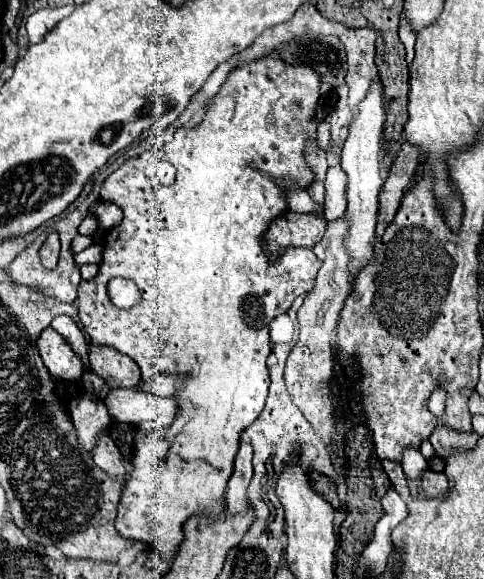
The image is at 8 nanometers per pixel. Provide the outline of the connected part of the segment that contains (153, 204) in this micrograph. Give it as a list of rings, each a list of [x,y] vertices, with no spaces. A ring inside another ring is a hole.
[[[263,56],[257,58],[255,62],[249,62],[247,66],[239,66],[235,68],[227,80],[221,84],[219,92],[209,100],[207,112],[201,120],[201,124],[193,130],[185,130],[179,128],[173,136],[171,142],[163,144],[159,148],[159,155],[150,156],[150,150],[140,154],[138,157],[127,160],[119,170],[115,170],[101,188],[101,200],[111,202],[115,206],[119,206],[123,210],[123,220],[119,226],[111,228],[107,238],[105,238],[105,250],[103,250],[103,260],[99,264],[99,272],[93,280],[81,280],[79,284],[79,320],[85,328],[85,332],[91,338],[91,344],[97,346],[113,346],[115,350],[127,354],[131,360],[137,362],[137,366],[141,368],[141,380],[153,380],[155,376],[161,374],[177,374],[177,376],[185,376],[181,384],[177,384],[177,390],[173,394],[173,400],[177,402],[177,414],[171,426],[167,428],[151,428],[143,434],[143,438],[139,438],[134,444],[134,455],[132,458],[133,472],[129,476],[129,480],[123,486],[123,494],[121,494],[121,502],[119,502],[119,514],[117,514],[117,522],[115,528],[121,536],[125,538],[133,538],[133,540],[141,540],[145,544],[151,544],[155,548],[161,550],[163,560],[171,560],[171,554],[177,550],[177,546],[183,540],[183,524],[189,516],[199,514],[199,510],[207,512],[209,516],[215,516],[223,510],[223,494],[227,488],[227,480],[233,474],[233,460],[239,448],[239,436],[241,432],[255,422],[255,418],[259,416],[259,410],[263,410],[263,402],[267,398],[267,388],[269,388],[269,370],[267,370],[267,356],[271,352],[269,346],[269,324],[275,316],[287,312],[291,308],[291,302],[313,290],[315,286],[315,278],[317,272],[321,268],[321,260],[313,254],[313,250],[309,248],[285,248],[281,252],[281,256],[277,260],[269,260],[265,246],[263,246],[263,236],[269,228],[269,222],[273,222],[279,214],[283,214],[287,210],[287,202],[283,198],[283,190],[279,188],[279,184],[275,182],[275,178],[287,178],[291,182],[297,184],[297,188],[309,188],[315,182],[315,176],[303,156],[305,146],[309,142],[317,144],[315,134],[317,134],[317,120],[315,120],[315,108],[319,102],[319,88],[321,88],[321,76],[303,64],[287,64],[283,62],[279,56]],[[157,160],[167,160],[175,166],[177,176],[175,182],[171,186],[161,186],[157,184],[157,180],[153,176],[149,176],[149,168],[157,162]],[[111,278],[129,278],[137,284],[141,300],[135,304],[135,308],[117,308],[109,296],[107,296],[107,284]]]

